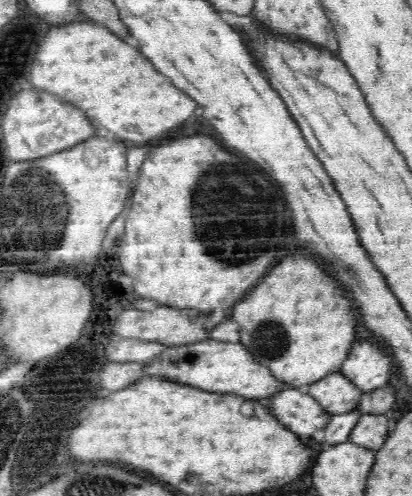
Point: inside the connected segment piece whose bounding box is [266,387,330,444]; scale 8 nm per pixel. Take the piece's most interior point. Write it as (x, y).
(298, 412)

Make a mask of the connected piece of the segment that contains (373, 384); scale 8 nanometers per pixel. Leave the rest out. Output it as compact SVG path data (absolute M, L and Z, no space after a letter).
M355 340L339 373L362 394L368 394L390 380L390 360L372 341Z

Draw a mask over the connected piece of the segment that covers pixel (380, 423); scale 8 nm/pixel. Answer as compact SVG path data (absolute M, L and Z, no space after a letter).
M368 414L358 417L354 430L350 432L350 442L356 446L368 448L370 452L378 452L388 438L386 434L386 416Z

